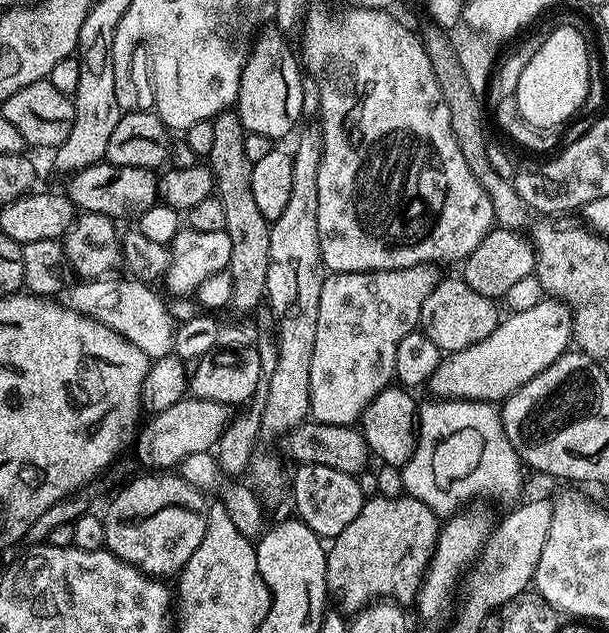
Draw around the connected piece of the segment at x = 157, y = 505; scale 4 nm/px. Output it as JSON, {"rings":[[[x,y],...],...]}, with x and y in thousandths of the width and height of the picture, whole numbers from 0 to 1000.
{"rings":[[[256,750],[263,752],[227,752],[189,780],[187,791],[174,803],[174,815],[166,817],[174,845],[171,866],[248,913],[286,913],[309,882],[322,875],[322,863],[335,850],[338,809],[333,804],[342,790],[297,750]]]}

